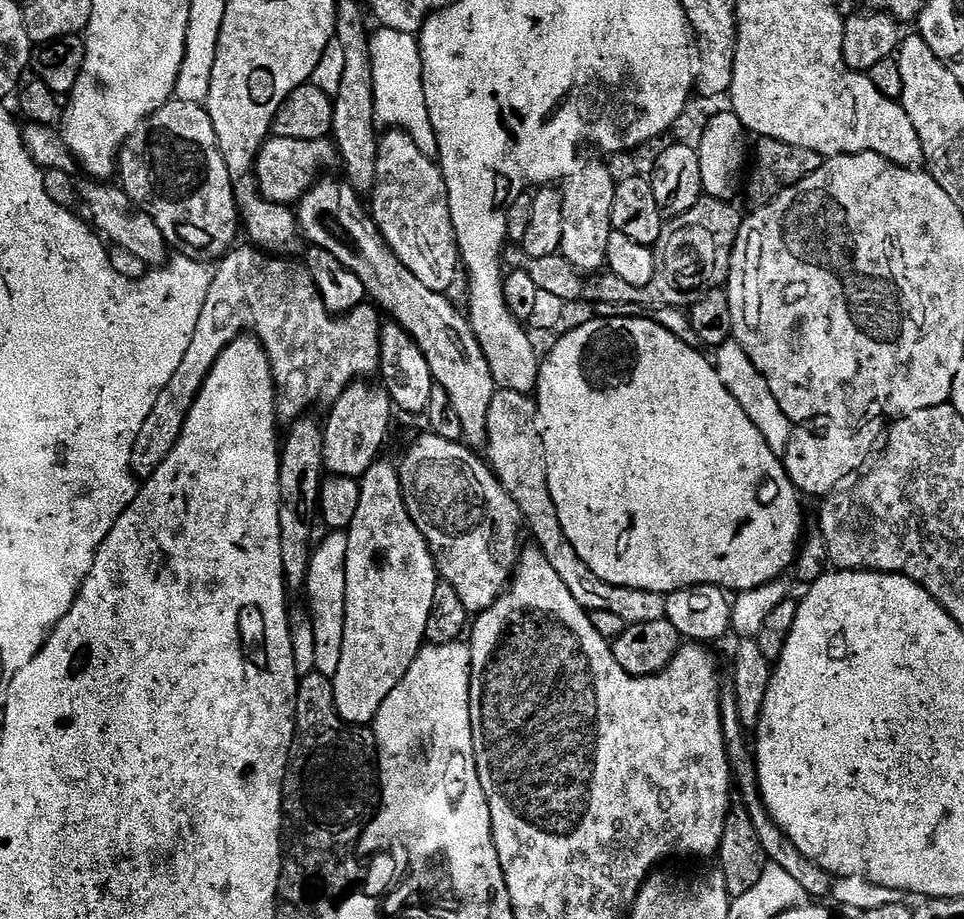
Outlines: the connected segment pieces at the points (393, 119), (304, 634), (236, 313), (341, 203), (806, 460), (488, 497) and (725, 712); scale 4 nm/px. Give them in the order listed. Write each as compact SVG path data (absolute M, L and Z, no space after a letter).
M377 27L371 33L368 45L374 70L374 118L377 125L384 130L410 134L414 146L418 146L426 158L436 160L440 151L434 122L430 122L430 110L426 110L419 39L410 32Z
M332 530L324 541L317 543L312 551L312 561L308 567L308 608L312 611L312 624L308 620L289 619L292 631L292 649L297 677L309 676L317 671L331 678L342 662L342 634L346 618L346 550L348 533Z
M255 246L240 247L233 247L215 265L206 303L202 305L202 314L198 314L194 338L190 338L190 347L166 390L158 394L158 402L154 402L150 418L142 422L142 430L132 447L132 471L137 477L152 476L172 453L190 414L190 406L194 406L196 395L202 390L214 362L218 362L218 354L245 333L255 336L270 358L272 377L276 383L276 411L281 421L295 422L305 415L304 408L312 408L315 404L331 406L351 384L357 383L358 378L372 378L368 376L375 377L379 373L382 318L371 303L360 304L341 316L333 314L322 302L314 278L303 263L295 264L295 259L274 256Z
M317 179L295 209L303 239L309 245L334 254L346 270L358 274L371 303L381 313L389 312L392 315L389 317L408 331L426 362L430 362L433 381L444 387L450 396L455 413L462 420L463 439L473 449L483 449L488 442L490 402L498 389L467 315L461 309L459 312L445 293L430 290L430 286L418 282L418 278L402 266L388 248L384 235L377 230L369 209L360 205L361 197L351 184L343 179L324 179Z
M865 422L852 430L852 433L843 432L840 429L843 427L840 426L820 428L817 432L811 432L808 429L811 427L808 426L793 427L789 446L782 459L784 468L788 472L789 478L792 479L792 484L796 487L797 492L805 497L817 496L817 498L823 498L837 491L845 483L843 480L847 476L853 475L852 477L855 477L873 459L874 453L877 451L878 441L882 436L880 426L876 422Z
M425 434L420 436L408 448L408 453L404 456L404 465L399 465L400 489L404 495L404 505L410 514L410 518L414 522L414 526L418 526L418 530L422 534L422 538L426 538L428 548L432 552L432 557L436 560L436 571L439 579L445 584L454 586L454 590L458 594L458 598L462 598L462 606L466 606L469 614L479 614L486 611L490 606L494 606L494 602L507 589L510 583L510 577L516 571L516 565L520 562L520 554L522 551L522 543L520 544L520 528L522 532L522 517L518 506L514 502L514 498L510 496L505 488L500 485L496 478L495 472L483 459L480 460L475 451L467 443L452 443L445 438L440 438L433 434Z
M728 694L721 699L720 717L724 727L728 761L732 767L732 778L739 795L740 792L744 795L743 807L748 809L750 822L754 822L754 830L758 830L758 842L762 842L762 850L766 854L768 863L786 870L802 886L806 896L813 901L823 901L820 900L823 896L825 898L831 897L833 877L829 876L826 870L822 870L814 862L810 862L810 858L806 858L806 854L802 854L802 850L798 850L798 846L794 846L794 842L790 842L788 835L777 826L772 815L768 813L768 807L764 805L764 799L760 796L760 783L756 777L756 757L749 741L748 744L744 741L746 730L740 725L735 695Z

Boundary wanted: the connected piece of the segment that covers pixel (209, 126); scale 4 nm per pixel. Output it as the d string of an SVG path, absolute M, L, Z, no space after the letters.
M173 98L150 119L142 122L120 151L118 180L126 195L142 211L150 214L150 218L154 218L158 230L162 230L164 241L177 253L191 256L193 260L216 262L237 243L236 228L238 232L242 221L236 207L236 189L214 134L214 122L210 122L205 105Z

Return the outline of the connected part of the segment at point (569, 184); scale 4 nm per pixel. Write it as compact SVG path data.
M588 164L577 167L576 171L563 181L562 191L562 242L559 255L565 256L577 272L581 274L596 274L607 265L606 246L610 242L612 231L612 211L614 210L614 194L616 193L617 177L612 177L612 172L604 164Z

